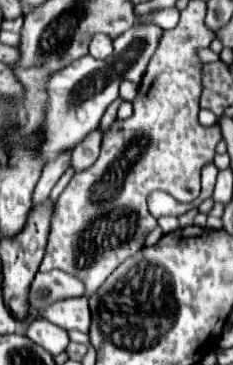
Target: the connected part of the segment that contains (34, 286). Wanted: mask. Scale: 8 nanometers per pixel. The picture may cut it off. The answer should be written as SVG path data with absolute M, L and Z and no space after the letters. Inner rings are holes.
M53 269L49 273L37 273L35 281L31 283L29 303L33 309L39 309L39 307L45 307L59 299L83 297L83 295L85 295L83 281L75 279L73 275Z

